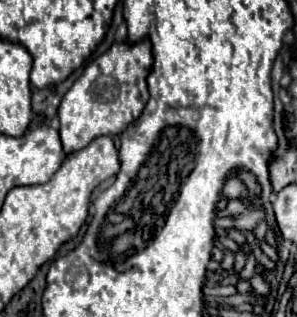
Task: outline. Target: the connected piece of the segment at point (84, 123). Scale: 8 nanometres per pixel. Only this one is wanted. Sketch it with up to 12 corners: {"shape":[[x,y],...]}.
{"shape":[[114,43],[58,107],[66,155],[148,101],[150,43]]}

